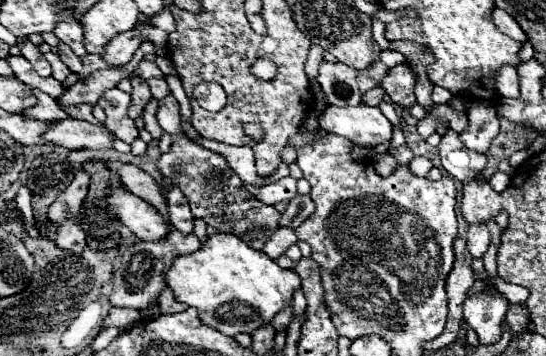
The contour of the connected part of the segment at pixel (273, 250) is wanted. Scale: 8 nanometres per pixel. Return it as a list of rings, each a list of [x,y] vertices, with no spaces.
[[[277,228],[277,230],[269,236],[267,244],[263,246],[263,252],[265,252],[271,260],[277,260],[277,258],[283,256],[285,250],[287,250],[291,244],[295,244],[295,242],[297,242],[295,230],[291,230],[291,228]]]

